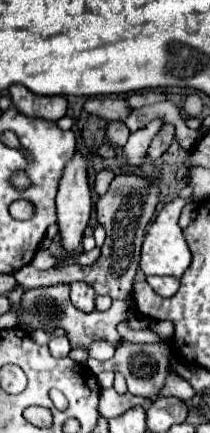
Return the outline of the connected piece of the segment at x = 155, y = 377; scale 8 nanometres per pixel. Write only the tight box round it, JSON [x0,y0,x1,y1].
[87,339,169,397]

